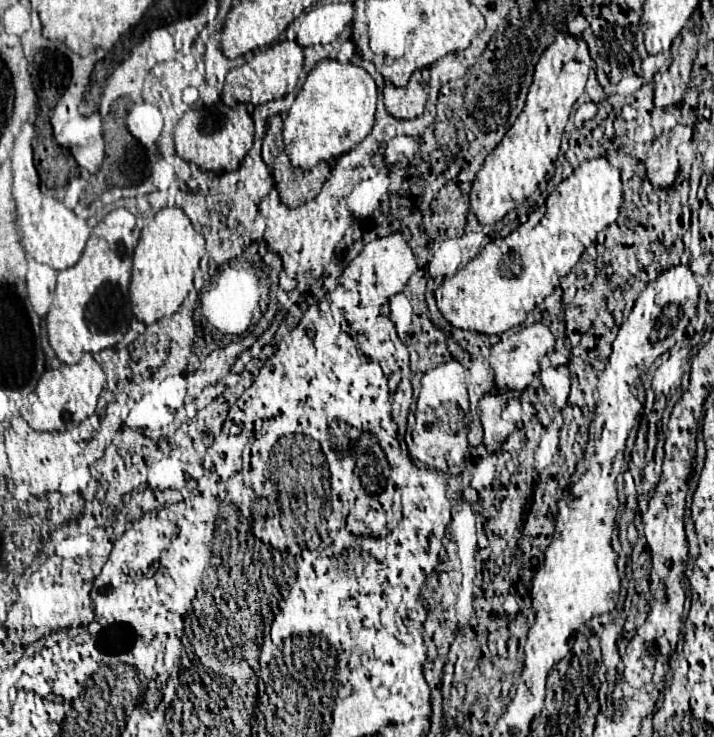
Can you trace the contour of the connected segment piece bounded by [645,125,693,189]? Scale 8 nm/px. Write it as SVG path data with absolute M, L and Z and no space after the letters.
M675 127L669 133L663 133L659 139L653 141L651 151L647 153L645 159L645 169L647 169L647 179L651 181L653 187L667 189L675 183L677 173L679 173L679 145L683 139L691 139L691 129L689 127Z

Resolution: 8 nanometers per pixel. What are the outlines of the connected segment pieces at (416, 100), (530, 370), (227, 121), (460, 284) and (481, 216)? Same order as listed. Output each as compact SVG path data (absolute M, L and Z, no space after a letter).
M415 71L405 87L395 87L387 83L383 95L385 95L385 109L389 115L397 119L415 119L421 117L425 111L429 85L421 79L421 73Z
M533 323L519 333L513 333L507 339L501 339L491 347L489 363L495 371L495 385L499 389L507 389L507 395L519 395L539 371L539 359L547 353L547 347L555 345L555 337L543 323Z
M217 103L213 107L203 107L201 111L187 111L175 125L175 151L187 163L197 165L201 171L231 173L237 171L241 159L249 153L253 145L253 119L247 107L239 103L237 107L227 107Z
M605 157L583 161L571 177L563 179L553 189L553 193L547 197L547 205L529 214L525 225L521 225L503 239L487 243L475 259L471 259L455 275L443 279L443 285L433 291L441 315L457 329L477 331L483 335L501 335L509 329L519 327L525 321L527 313L535 307L537 299L553 293L561 279L575 267L581 253L585 251L584 243L588 243L589 239L595 241L597 233L617 221L621 201L623 193L619 169L615 169Z
M559 33L555 43L549 45L541 55L539 63L535 65L533 83L529 87L527 103L521 115L505 133L501 143L485 157L485 163L473 181L471 211L477 215L481 225L501 221L511 209L531 197L547 173L553 171L563 129L567 125L573 103L585 93L589 69L591 57L587 43L571 33Z

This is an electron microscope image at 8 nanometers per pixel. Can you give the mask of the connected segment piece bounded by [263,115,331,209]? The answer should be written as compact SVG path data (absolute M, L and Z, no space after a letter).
M271 117L267 125L269 127L263 139L263 161L269 169L273 169L281 203L293 209L307 203L309 199L315 199L321 193L321 187L327 181L331 169L327 163L321 163L309 171L295 169L281 147L281 117Z

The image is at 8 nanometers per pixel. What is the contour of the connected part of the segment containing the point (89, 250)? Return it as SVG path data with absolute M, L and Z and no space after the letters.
M113 209L93 227L81 259L73 267L59 271L53 305L45 321L47 321L50 346L61 364L73 365L73 363L79 363L83 353L99 353L107 347L115 347L127 333L133 319L131 301L129 301L131 259L133 259L133 249L139 241L139 233L141 229L137 227L135 217L127 209Z

